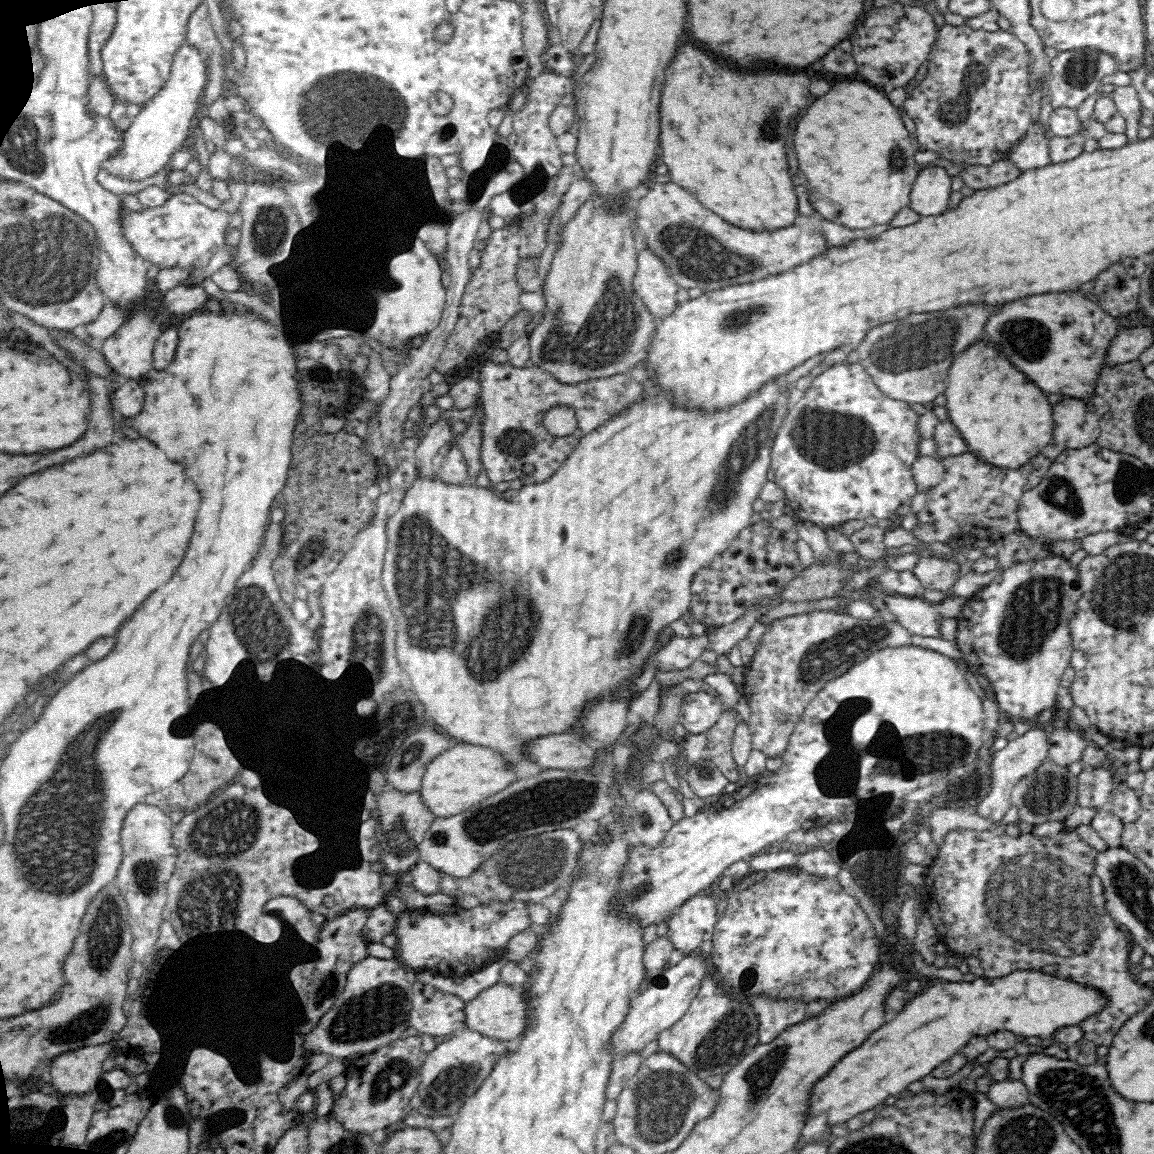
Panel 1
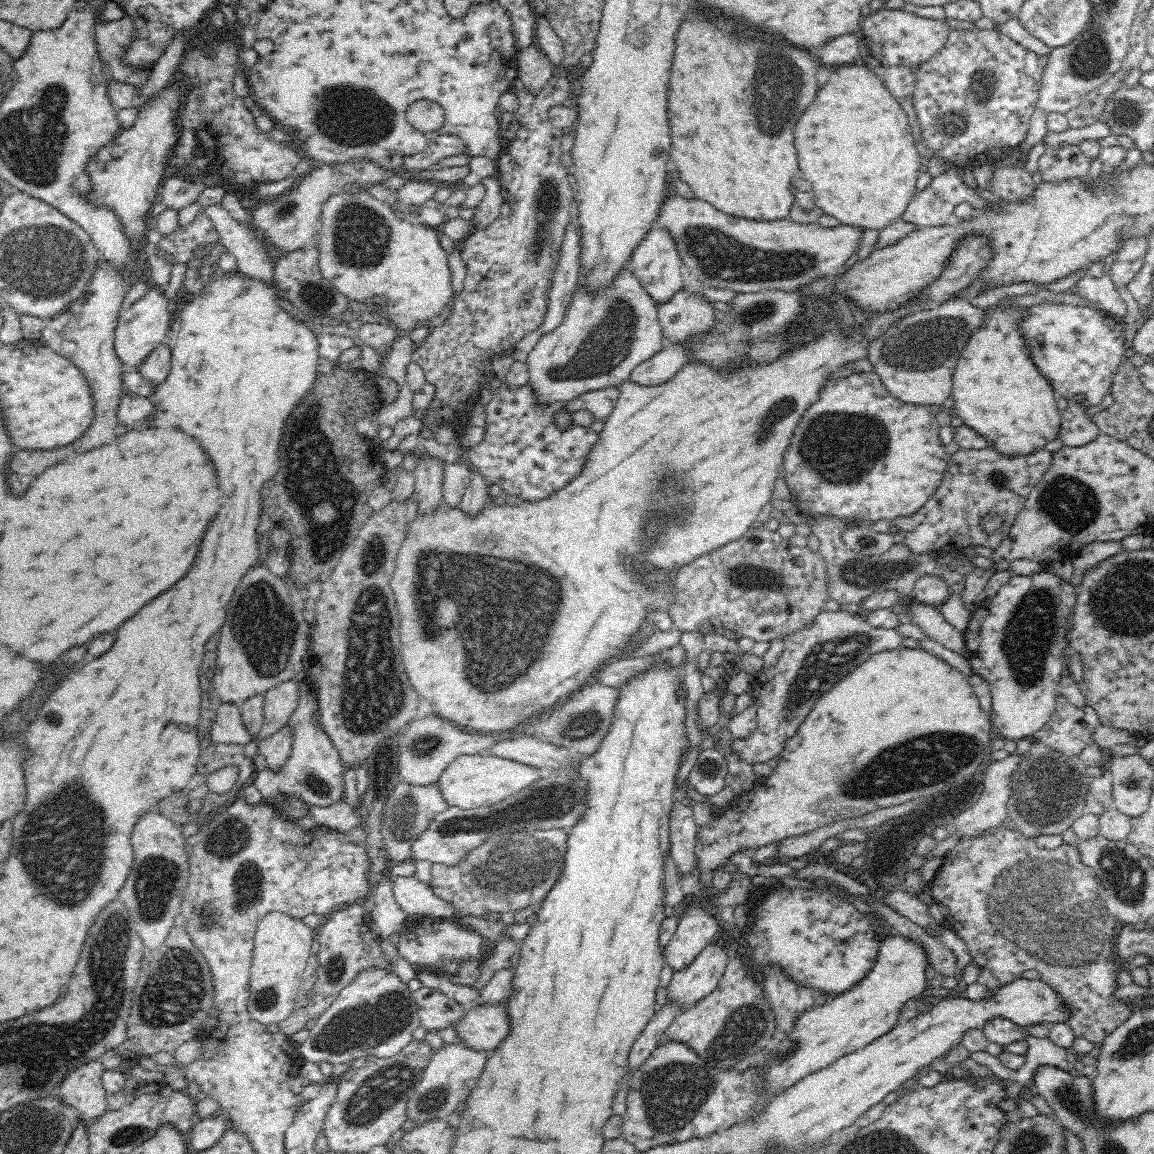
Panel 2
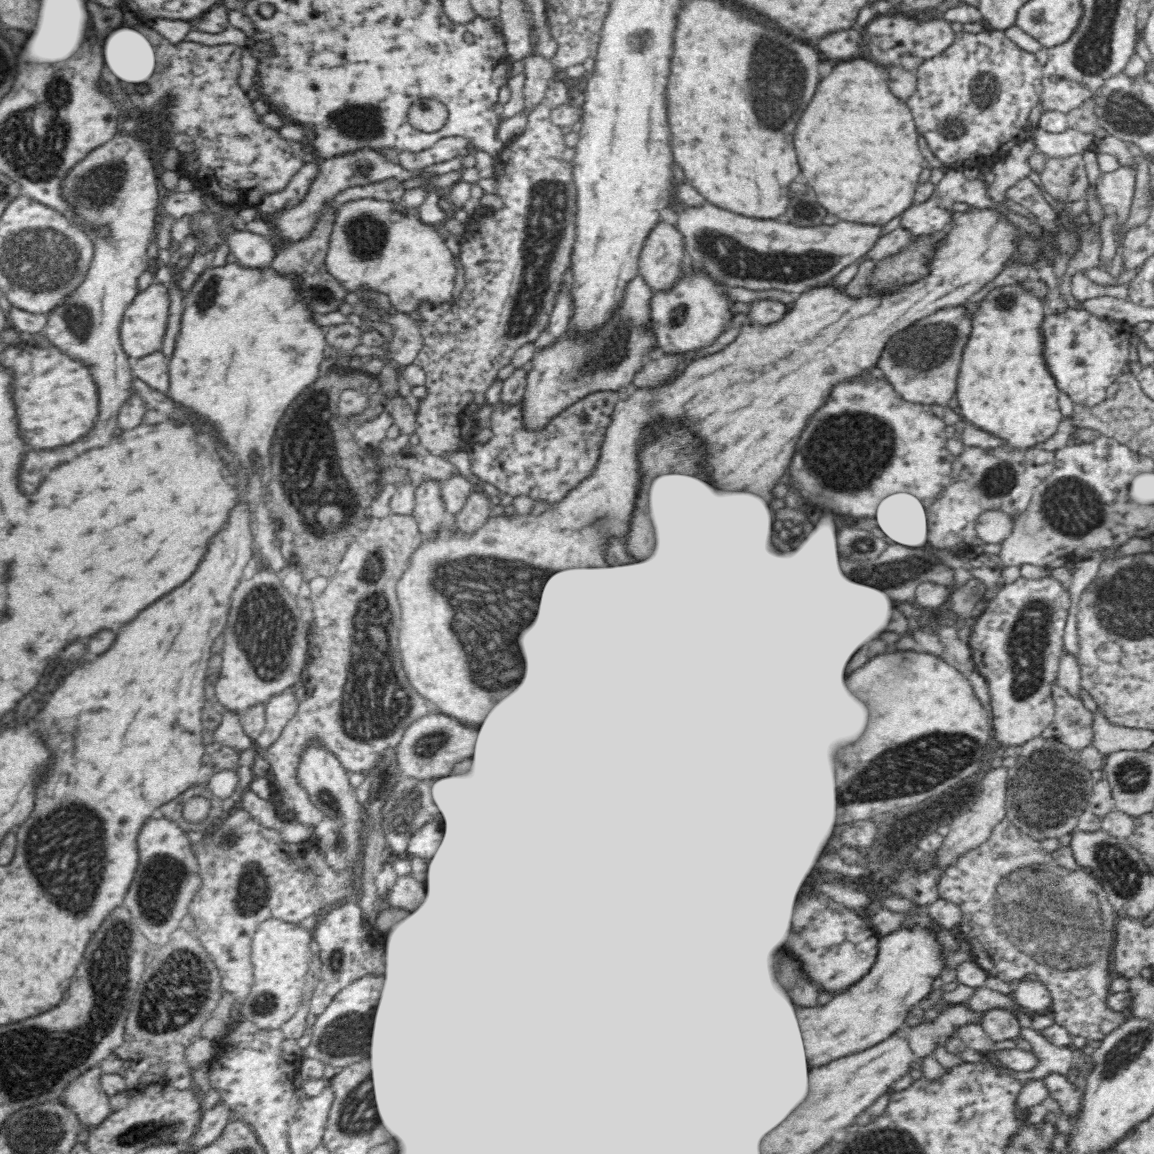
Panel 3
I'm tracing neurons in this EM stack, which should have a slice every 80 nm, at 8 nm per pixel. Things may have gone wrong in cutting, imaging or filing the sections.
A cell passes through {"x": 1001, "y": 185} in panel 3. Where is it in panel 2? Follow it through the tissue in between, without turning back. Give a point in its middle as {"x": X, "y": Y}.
{"x": 1074, "y": 70}

